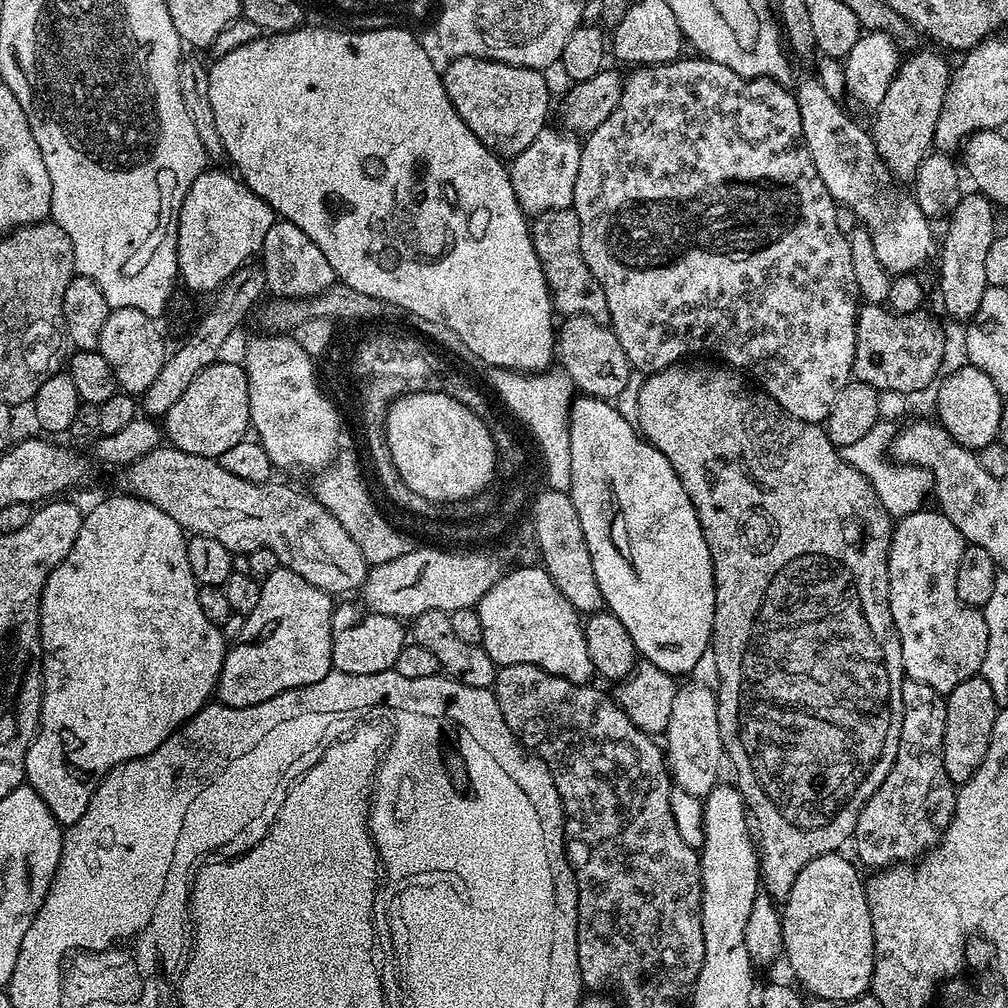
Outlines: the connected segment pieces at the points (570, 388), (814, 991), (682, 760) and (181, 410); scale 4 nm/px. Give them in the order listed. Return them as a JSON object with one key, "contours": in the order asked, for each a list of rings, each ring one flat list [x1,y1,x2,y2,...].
{"contours":[[[488,368,488,380,500,400,528,427,530,435,540,447,544,459,543,479,548,479,547,487,554,492,568,492,572,486,570,474,570,430,568,413,574,399,574,385,563,371,545,370,535,374,514,372,511,368]],[[827,852,814,858,800,871,798,878,794,878,794,886,782,904,783,959,788,959,796,975,795,983,809,997,817,1000,856,1000,872,987,874,930,870,922,870,906,864,893,865,881,862,876,860,880,856,873,857,865,849,860,840,852]],[[688,682,685,688,684,685,677,687,666,739,666,763,673,785,686,790,686,794,708,796,721,779,720,763,723,765,726,760,722,734,718,730,717,693,705,684,695,682]],[[224,363,206,366,162,417,162,432,171,447,214,460,249,435,252,419,248,376,239,363]]]}

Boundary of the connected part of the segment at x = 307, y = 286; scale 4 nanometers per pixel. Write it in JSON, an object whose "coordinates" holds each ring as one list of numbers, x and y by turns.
{"coordinates":[[276,218,267,231,262,249,262,267,268,283,267,291,276,298,311,298,322,294,327,288,337,283,336,271,330,262,326,262,326,254,310,242,310,237,298,230,294,222]]}

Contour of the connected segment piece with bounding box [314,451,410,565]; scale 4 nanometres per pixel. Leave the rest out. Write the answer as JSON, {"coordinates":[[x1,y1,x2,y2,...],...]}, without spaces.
{"coordinates":[[341,451,334,463,319,473,315,480,314,495,317,502,326,510,330,510,330,514,334,514,338,522,342,522,342,530,346,530,346,534,354,538,358,550,362,550,369,565,390,562,410,551,410,543,408,544,407,540,409,537,403,531,395,529,381,509,376,509,376,504,364,485,364,476,350,453]]}

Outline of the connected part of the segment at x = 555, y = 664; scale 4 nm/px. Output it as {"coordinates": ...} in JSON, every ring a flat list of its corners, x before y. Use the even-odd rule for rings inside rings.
{"coordinates":[[516,566,513,572,505,571,500,580,476,605,478,618,482,618,482,646,498,666,505,664,533,664,555,676,566,678,572,684,588,684,594,669,590,650,586,650,584,625,581,613,554,586,547,572,540,566]]}

